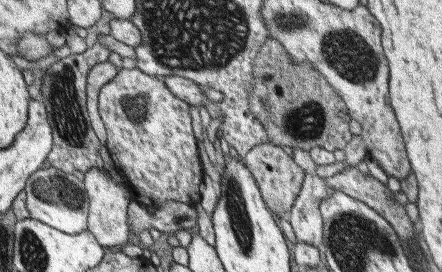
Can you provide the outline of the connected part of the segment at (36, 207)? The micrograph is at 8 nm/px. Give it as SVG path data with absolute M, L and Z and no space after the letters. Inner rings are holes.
M49 166L30 175L24 191L28 195L26 209L30 213L29 218L38 219L70 235L78 235L89 229L90 203L85 194L84 181Z

